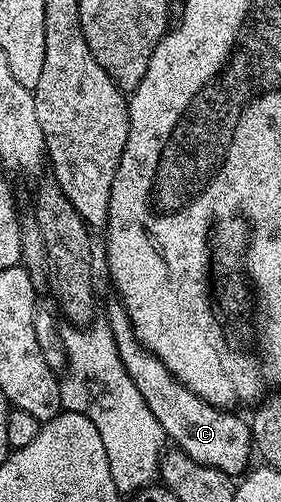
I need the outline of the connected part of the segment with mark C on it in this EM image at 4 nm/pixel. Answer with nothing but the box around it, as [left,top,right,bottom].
[104,298,252,478]

